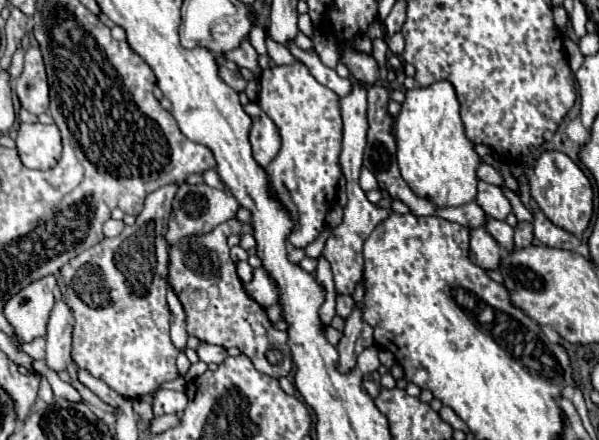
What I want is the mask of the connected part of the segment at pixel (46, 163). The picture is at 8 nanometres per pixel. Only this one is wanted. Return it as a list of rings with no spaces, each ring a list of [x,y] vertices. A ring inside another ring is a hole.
[[[20,123],[16,149],[22,163],[30,169],[50,169],[62,153],[58,127],[44,123]]]

